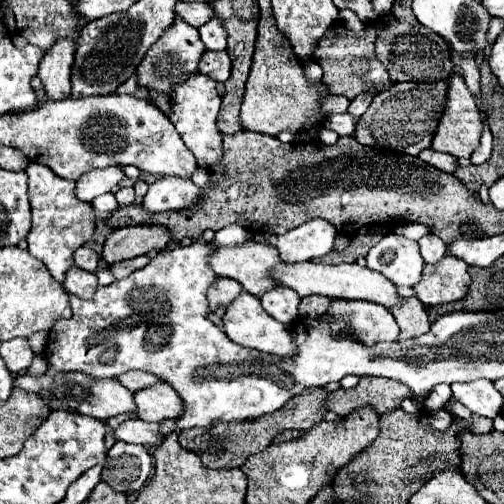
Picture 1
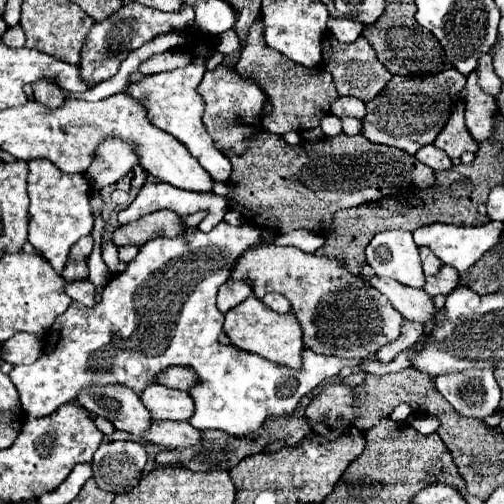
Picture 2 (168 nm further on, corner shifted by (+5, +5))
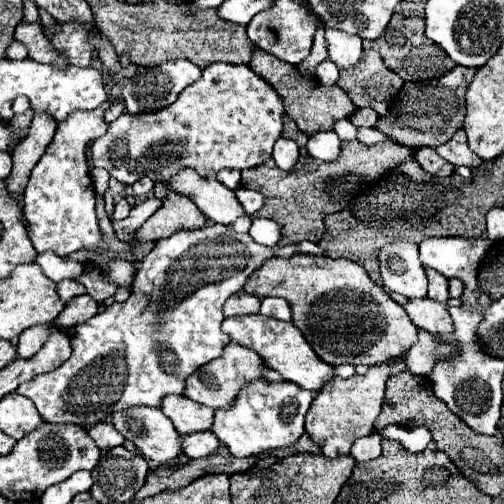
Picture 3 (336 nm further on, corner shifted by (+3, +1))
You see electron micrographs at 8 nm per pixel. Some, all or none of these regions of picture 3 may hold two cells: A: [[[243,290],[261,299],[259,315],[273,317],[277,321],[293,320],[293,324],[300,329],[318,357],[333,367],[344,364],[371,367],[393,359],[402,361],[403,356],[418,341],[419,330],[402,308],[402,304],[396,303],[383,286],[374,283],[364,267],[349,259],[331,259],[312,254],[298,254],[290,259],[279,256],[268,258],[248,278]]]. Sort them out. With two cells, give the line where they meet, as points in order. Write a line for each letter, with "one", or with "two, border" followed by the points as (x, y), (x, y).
A: two, border (261, 299), (272, 295), (282, 297), (288, 303), (293, 319)

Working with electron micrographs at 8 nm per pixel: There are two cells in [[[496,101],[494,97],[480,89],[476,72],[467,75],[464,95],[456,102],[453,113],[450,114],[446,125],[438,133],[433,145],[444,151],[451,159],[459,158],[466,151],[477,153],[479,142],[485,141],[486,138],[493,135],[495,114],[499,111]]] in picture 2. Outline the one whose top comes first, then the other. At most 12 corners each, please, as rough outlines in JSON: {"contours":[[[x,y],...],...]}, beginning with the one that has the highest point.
{"contours":[[[467,75],[462,97],[467,131],[475,141],[493,135],[497,100]],[[463,97],[433,145],[451,159],[477,153],[467,131]]]}

